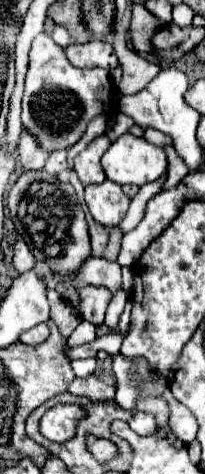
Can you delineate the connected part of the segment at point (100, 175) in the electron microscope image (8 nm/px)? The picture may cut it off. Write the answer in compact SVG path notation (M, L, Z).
M99 135L95 137L79 155L75 155L75 173L79 177L79 181L83 185L91 185L91 183L103 183L107 177L101 169L101 155L109 149L111 141L107 135Z

